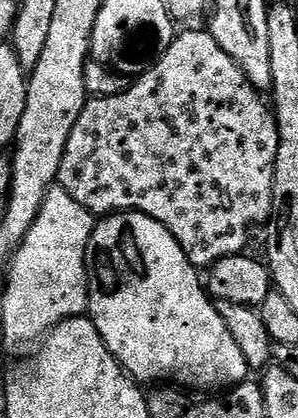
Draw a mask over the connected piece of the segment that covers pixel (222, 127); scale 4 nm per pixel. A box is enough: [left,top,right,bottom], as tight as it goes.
[57,31,277,270]

